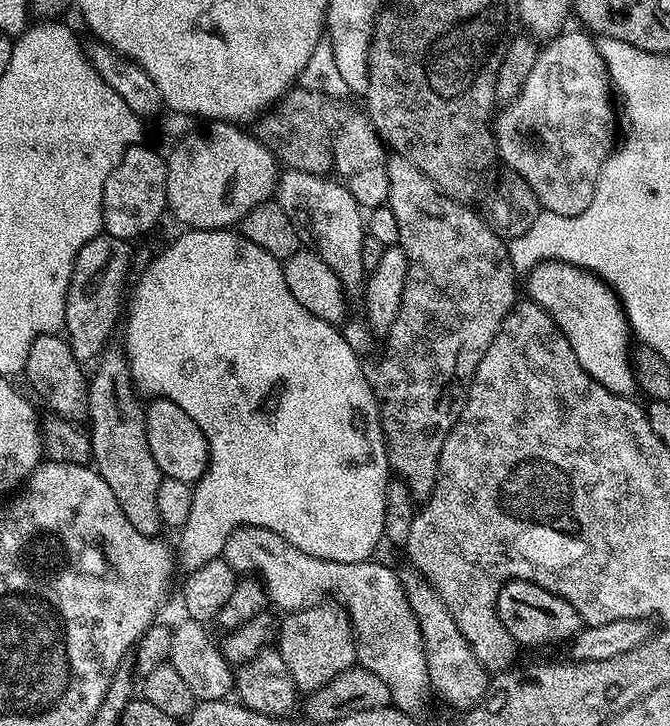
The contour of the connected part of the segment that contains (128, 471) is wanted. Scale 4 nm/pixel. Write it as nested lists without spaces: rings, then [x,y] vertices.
[[[109,346],[95,361],[96,373],[91,373],[88,382],[88,415],[92,420],[92,458],[100,477],[114,490],[122,514],[130,521],[130,526],[143,536],[159,537],[162,532],[158,514],[158,486],[162,479],[158,462],[150,454],[150,442],[146,436],[144,421],[145,405],[136,401],[138,389],[132,382],[128,369],[128,353],[120,346]]]

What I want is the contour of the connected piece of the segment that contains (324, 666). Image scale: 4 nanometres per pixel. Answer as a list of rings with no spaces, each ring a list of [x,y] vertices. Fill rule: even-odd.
[[[321,602],[287,613],[278,624],[278,651],[301,693],[316,692],[357,663],[356,633],[343,607]]]

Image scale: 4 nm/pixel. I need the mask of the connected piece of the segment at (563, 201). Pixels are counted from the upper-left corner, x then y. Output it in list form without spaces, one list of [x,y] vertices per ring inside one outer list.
[[[565,30],[541,47],[538,58],[534,62],[534,70],[530,70],[530,78],[526,78],[518,98],[510,101],[507,107],[505,107],[508,109],[501,116],[499,113],[494,120],[494,135],[496,137],[496,150],[499,159],[501,161],[504,159],[508,163],[505,165],[511,171],[519,174],[530,186],[530,190],[534,190],[534,194],[538,198],[543,211],[562,214],[563,216],[582,214],[586,210],[586,206],[590,206],[590,198],[594,198],[594,186],[598,182],[598,174],[602,170],[606,158],[618,144],[618,116],[614,111],[614,89],[608,78],[608,65],[604,63],[597,41],[587,31],[579,31],[571,32],[571,30]]]

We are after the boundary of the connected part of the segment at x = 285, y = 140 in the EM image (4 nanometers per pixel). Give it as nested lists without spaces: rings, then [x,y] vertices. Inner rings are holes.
[[[293,87],[279,104],[255,121],[254,135],[276,155],[281,165],[291,171],[327,177],[333,171],[332,144],[340,125],[346,120],[346,111],[340,104],[343,103],[337,97]]]

